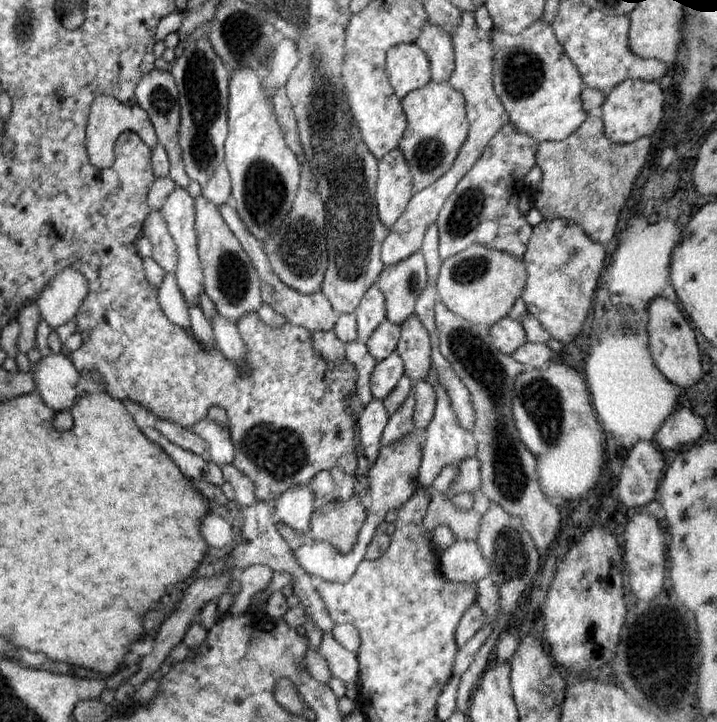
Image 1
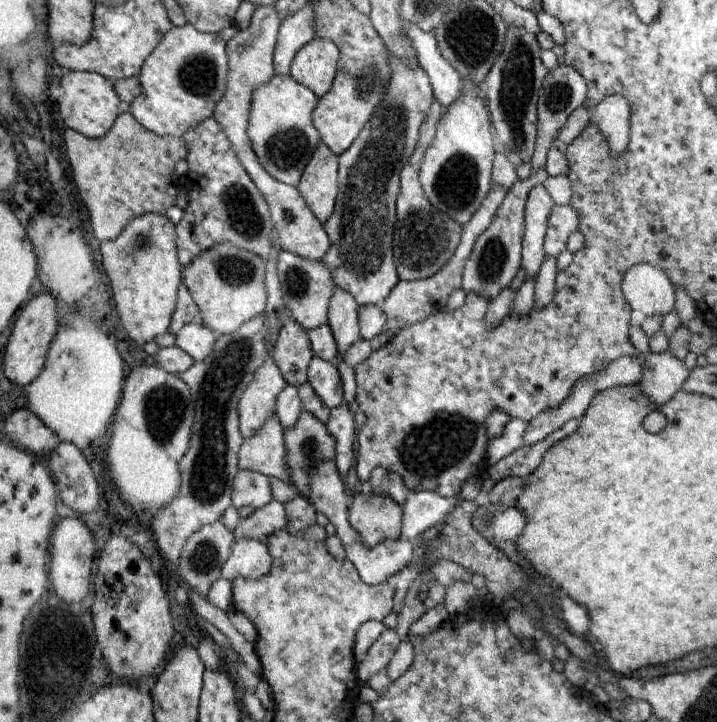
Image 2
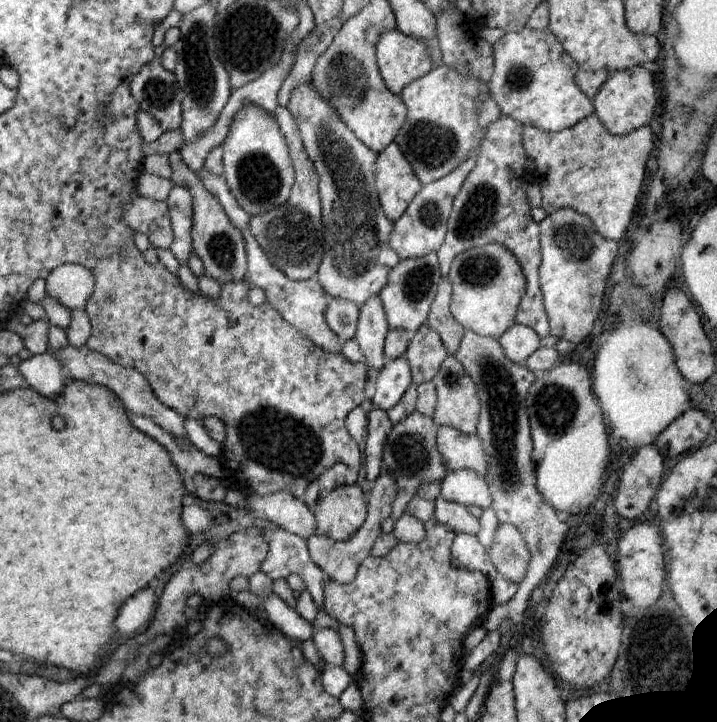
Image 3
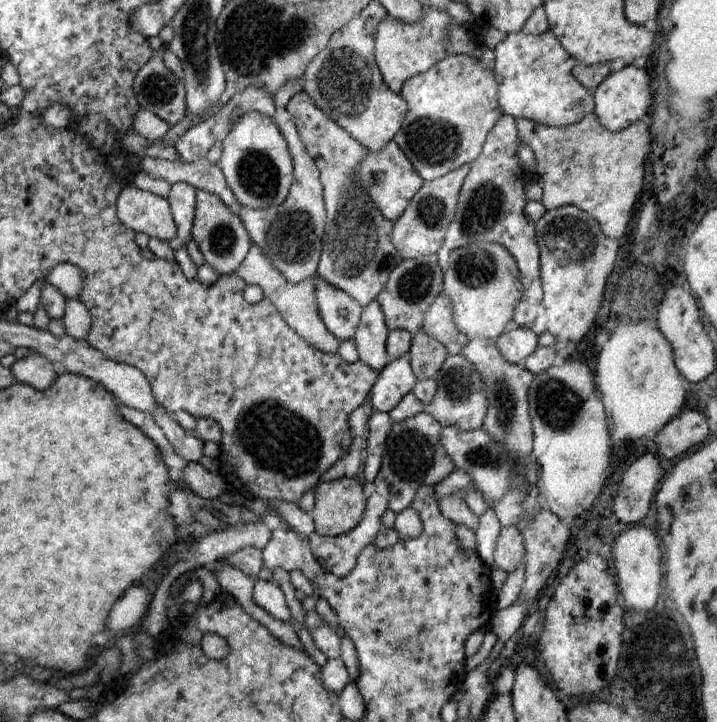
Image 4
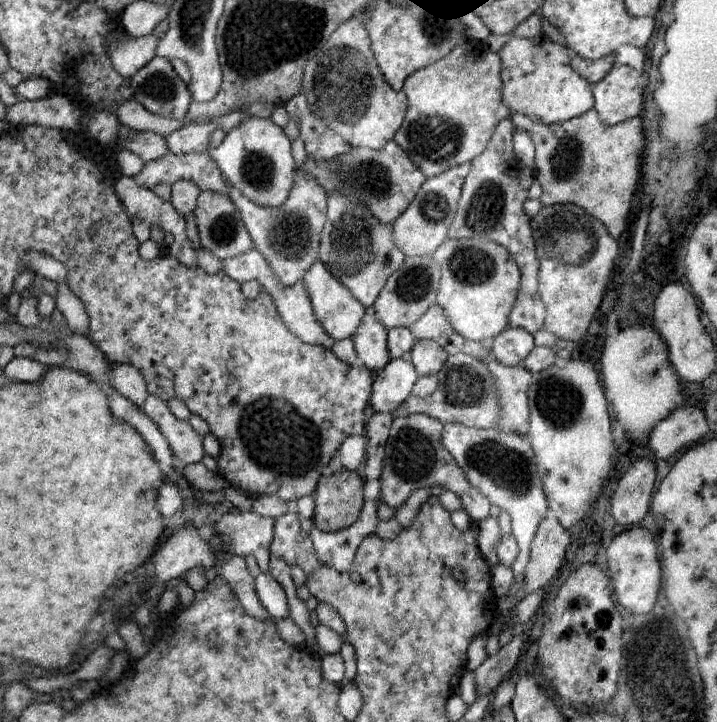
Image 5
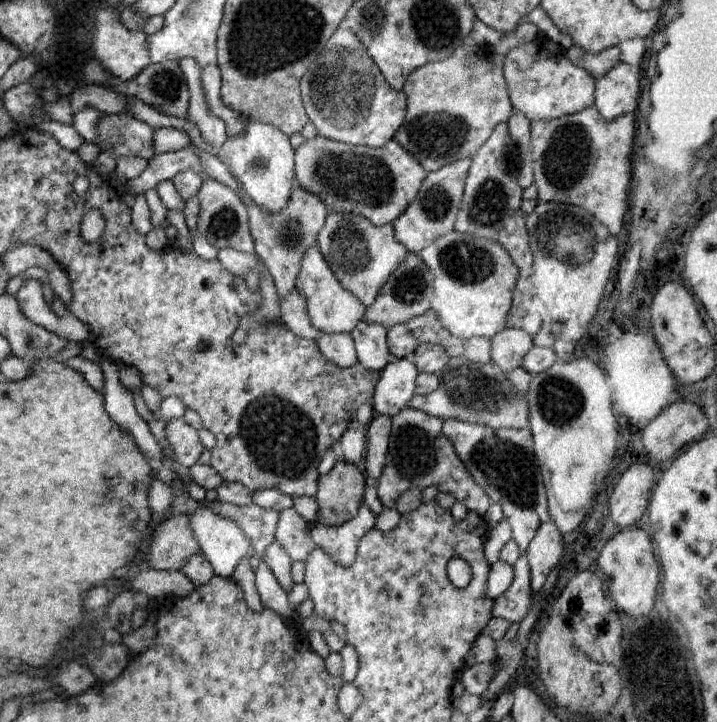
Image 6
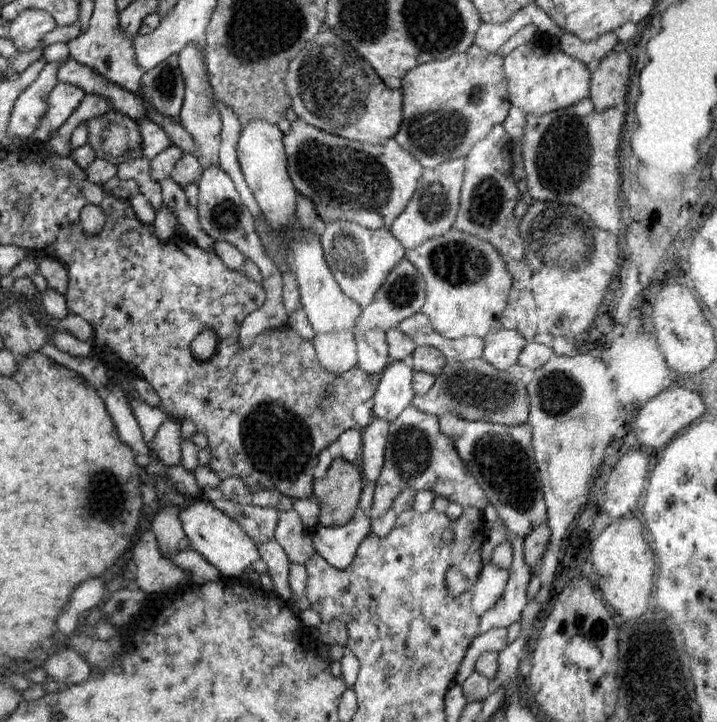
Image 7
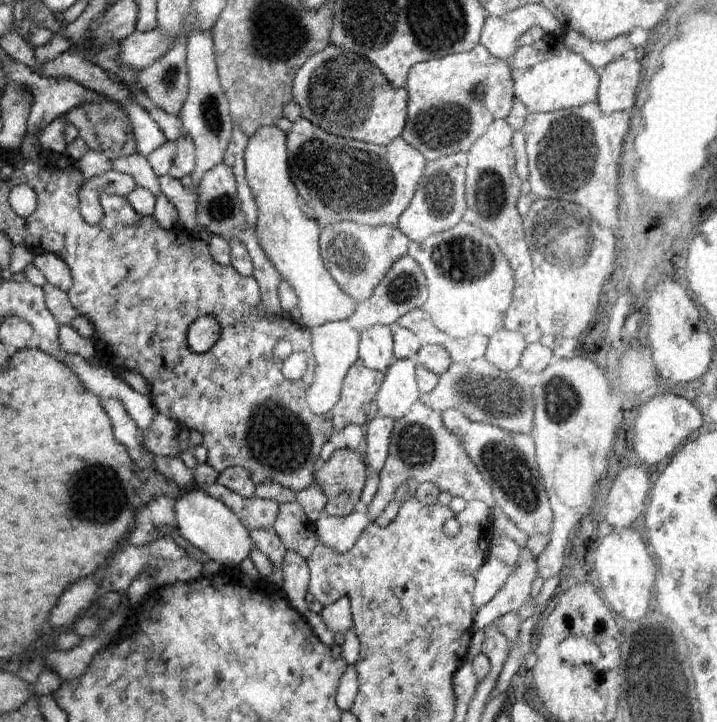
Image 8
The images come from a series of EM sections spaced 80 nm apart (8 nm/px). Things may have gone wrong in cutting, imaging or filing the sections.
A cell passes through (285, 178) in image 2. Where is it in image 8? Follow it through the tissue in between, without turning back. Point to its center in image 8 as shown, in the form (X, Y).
(453, 99)

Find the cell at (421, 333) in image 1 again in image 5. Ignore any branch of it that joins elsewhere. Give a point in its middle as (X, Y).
(429, 358)

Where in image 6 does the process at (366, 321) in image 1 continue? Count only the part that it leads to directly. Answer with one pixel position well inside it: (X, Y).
(371, 339)

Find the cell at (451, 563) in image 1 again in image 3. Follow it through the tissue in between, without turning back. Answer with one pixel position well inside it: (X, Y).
(468, 554)

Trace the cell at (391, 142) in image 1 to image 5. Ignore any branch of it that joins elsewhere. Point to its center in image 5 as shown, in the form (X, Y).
(344, 85)

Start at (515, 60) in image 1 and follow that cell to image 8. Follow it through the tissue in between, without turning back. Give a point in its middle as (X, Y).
(546, 77)

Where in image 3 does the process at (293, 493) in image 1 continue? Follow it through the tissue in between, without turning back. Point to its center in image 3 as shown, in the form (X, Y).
(286, 510)

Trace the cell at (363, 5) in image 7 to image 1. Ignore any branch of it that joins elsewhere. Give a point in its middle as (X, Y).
(408, 67)

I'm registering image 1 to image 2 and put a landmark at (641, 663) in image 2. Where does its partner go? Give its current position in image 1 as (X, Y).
(79, 663)

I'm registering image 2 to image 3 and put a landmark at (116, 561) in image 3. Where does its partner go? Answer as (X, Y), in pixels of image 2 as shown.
(600, 561)

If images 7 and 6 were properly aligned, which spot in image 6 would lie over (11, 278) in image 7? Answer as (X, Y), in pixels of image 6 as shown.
(13, 278)

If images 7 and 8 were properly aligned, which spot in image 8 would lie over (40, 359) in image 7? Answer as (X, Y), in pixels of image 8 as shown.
(41, 359)

